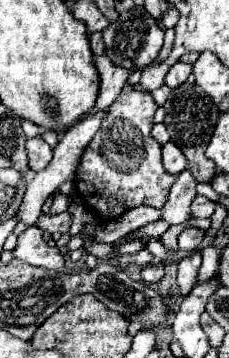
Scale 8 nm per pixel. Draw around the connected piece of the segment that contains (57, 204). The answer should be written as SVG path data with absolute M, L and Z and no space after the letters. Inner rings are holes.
M57 191L57 193L53 195L53 207L51 207L51 213L53 213L53 215L55 215L55 213L63 213L63 211L67 211L67 207L69 207L69 197Z

